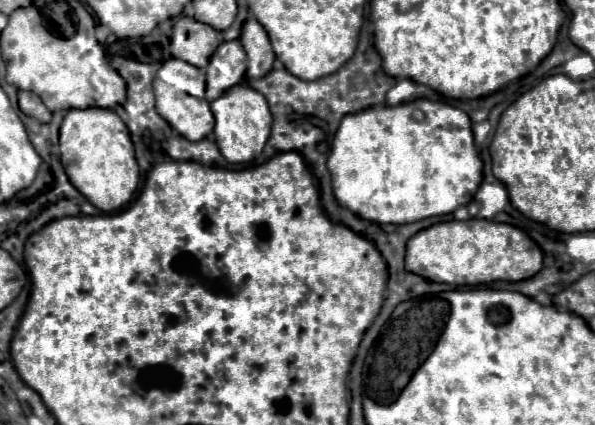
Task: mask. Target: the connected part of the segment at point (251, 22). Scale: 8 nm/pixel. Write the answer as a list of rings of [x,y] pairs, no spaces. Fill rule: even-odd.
[[[249,16],[245,20],[239,42],[243,44],[243,48],[247,52],[247,76],[263,78],[273,68],[275,52],[271,48],[265,28],[253,16]]]

